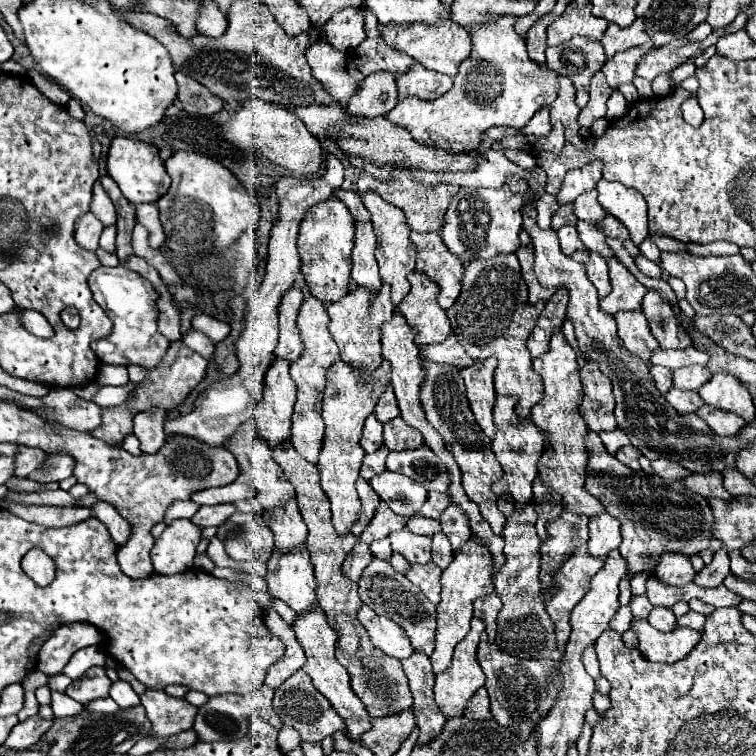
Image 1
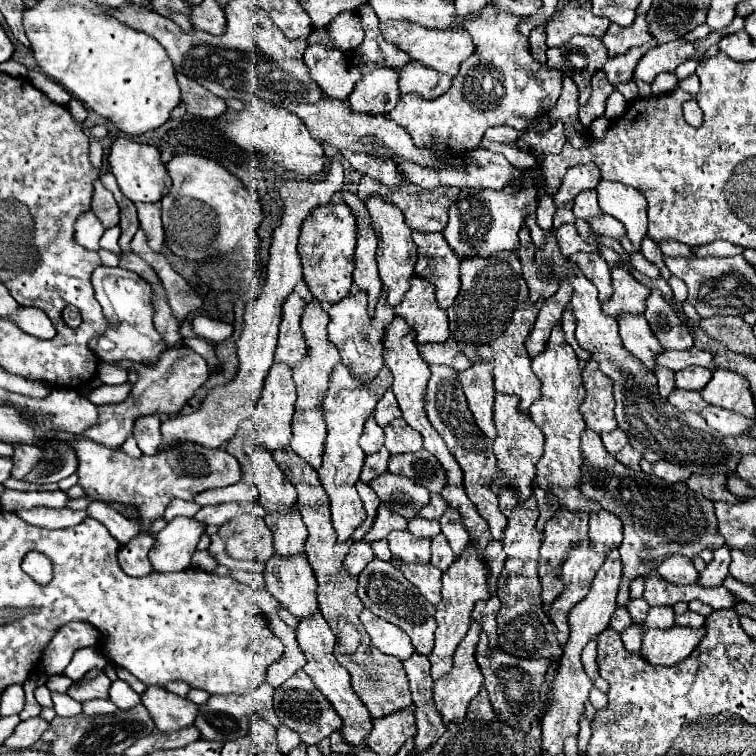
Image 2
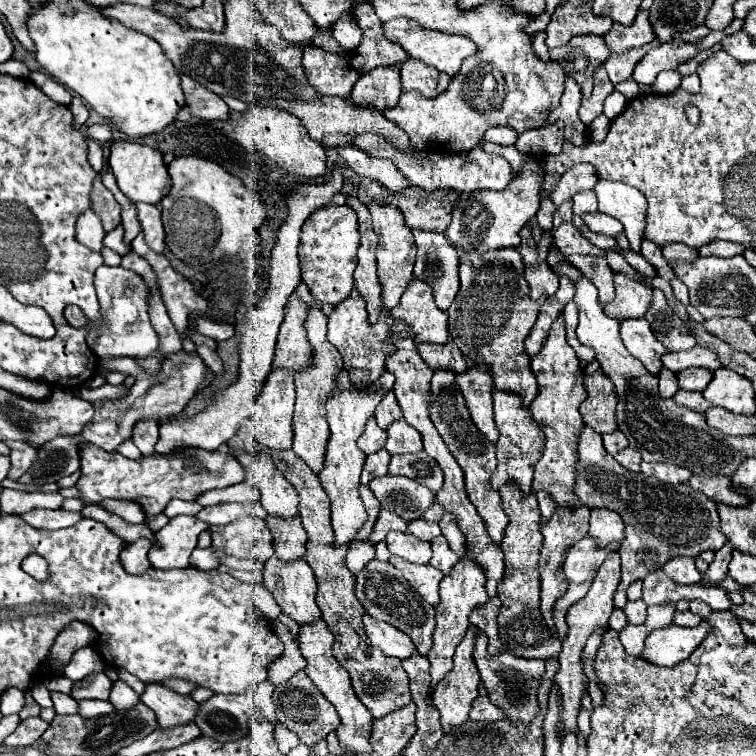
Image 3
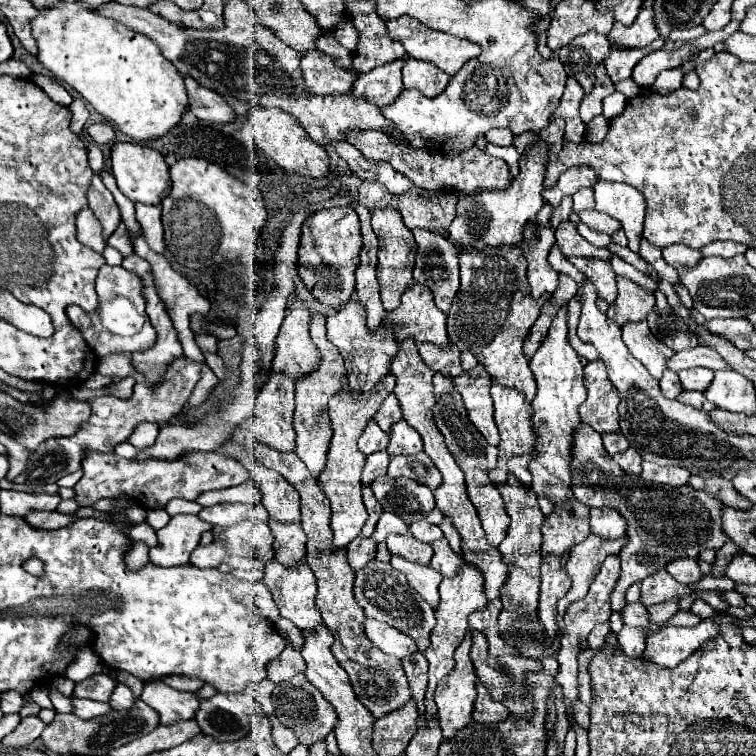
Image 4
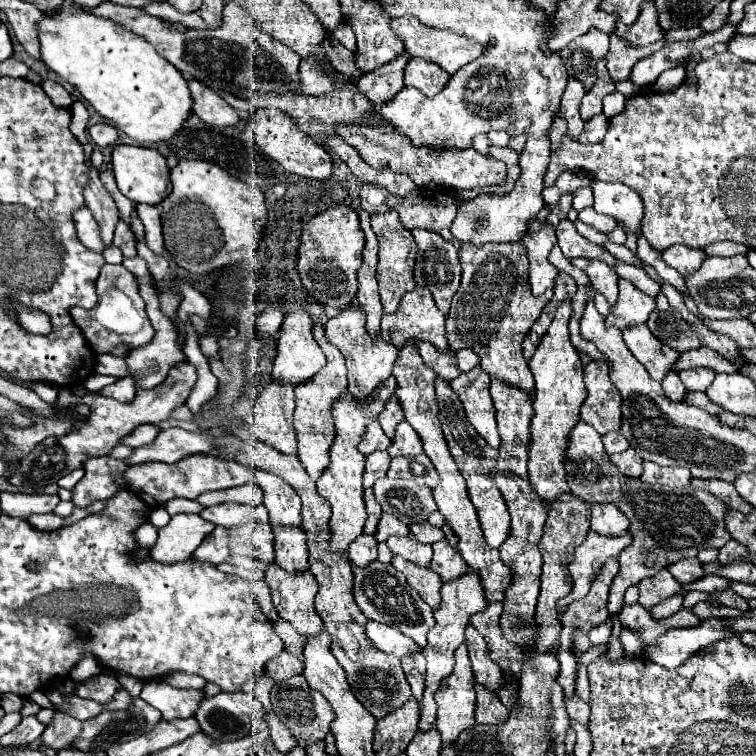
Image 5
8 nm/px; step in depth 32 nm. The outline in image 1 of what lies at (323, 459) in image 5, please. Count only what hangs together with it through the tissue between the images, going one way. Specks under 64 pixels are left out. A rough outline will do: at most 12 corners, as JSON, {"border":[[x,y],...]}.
{"border":[[318,298],[298,316],[304,354],[290,364],[298,386],[292,440],[318,464],[326,372],[340,360]]}

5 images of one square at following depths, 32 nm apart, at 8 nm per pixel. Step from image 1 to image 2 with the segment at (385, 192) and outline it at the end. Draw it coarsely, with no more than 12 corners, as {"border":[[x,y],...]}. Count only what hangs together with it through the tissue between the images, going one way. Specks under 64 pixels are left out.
{"border":[[362,176],[360,200],[378,194],[420,232],[442,232],[458,188],[398,188]]}

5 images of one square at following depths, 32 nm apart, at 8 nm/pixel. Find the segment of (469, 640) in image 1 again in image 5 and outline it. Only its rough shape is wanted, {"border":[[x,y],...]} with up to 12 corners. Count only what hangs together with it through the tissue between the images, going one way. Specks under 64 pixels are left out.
{"border":[[466,644],[436,692],[434,728],[442,748],[476,722],[476,692]]}

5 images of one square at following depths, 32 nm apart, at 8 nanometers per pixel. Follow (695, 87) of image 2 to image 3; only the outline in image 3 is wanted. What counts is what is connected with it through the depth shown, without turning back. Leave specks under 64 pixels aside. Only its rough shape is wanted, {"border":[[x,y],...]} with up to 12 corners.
{"border":[[697,73],[685,76],[680,88],[688,92],[700,91]]}

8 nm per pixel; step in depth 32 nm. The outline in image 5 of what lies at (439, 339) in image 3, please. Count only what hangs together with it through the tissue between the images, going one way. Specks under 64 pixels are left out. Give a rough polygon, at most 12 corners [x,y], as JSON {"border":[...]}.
{"border":[[416,286],[382,316],[382,340],[426,340],[446,352],[446,318]]}

